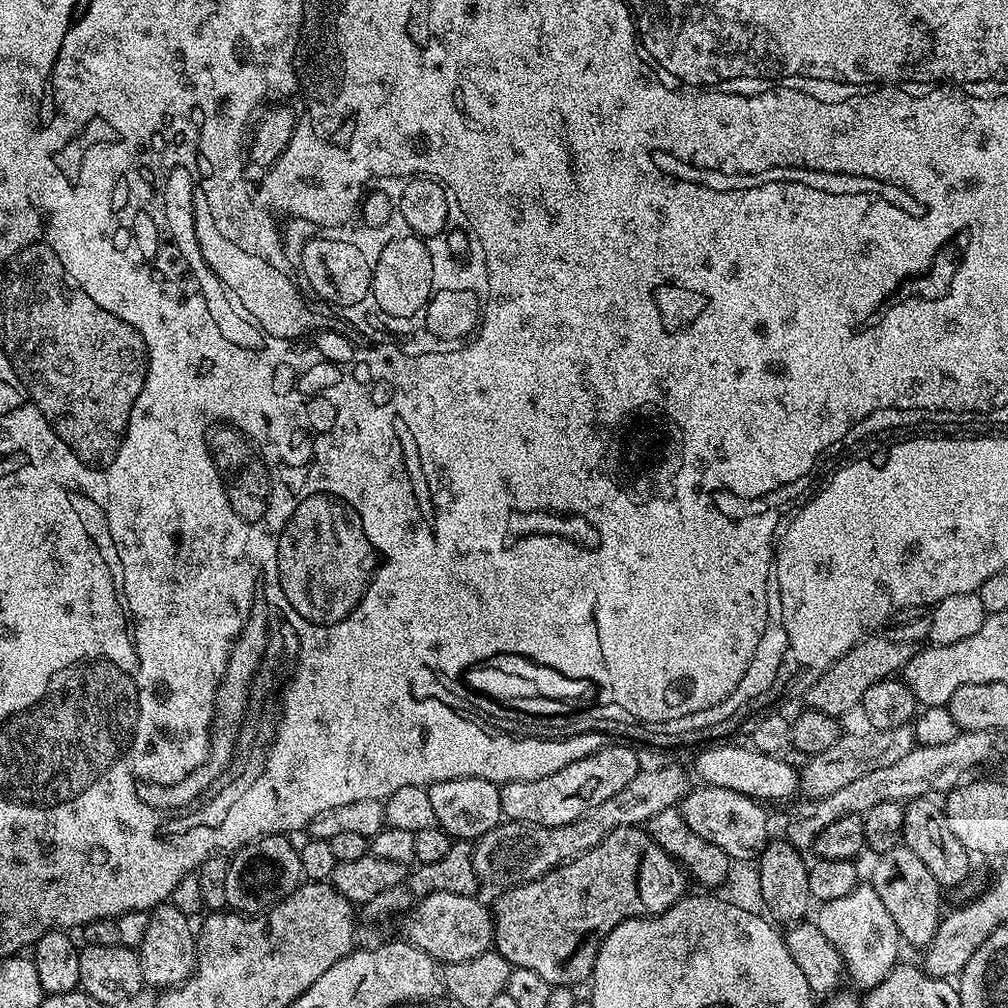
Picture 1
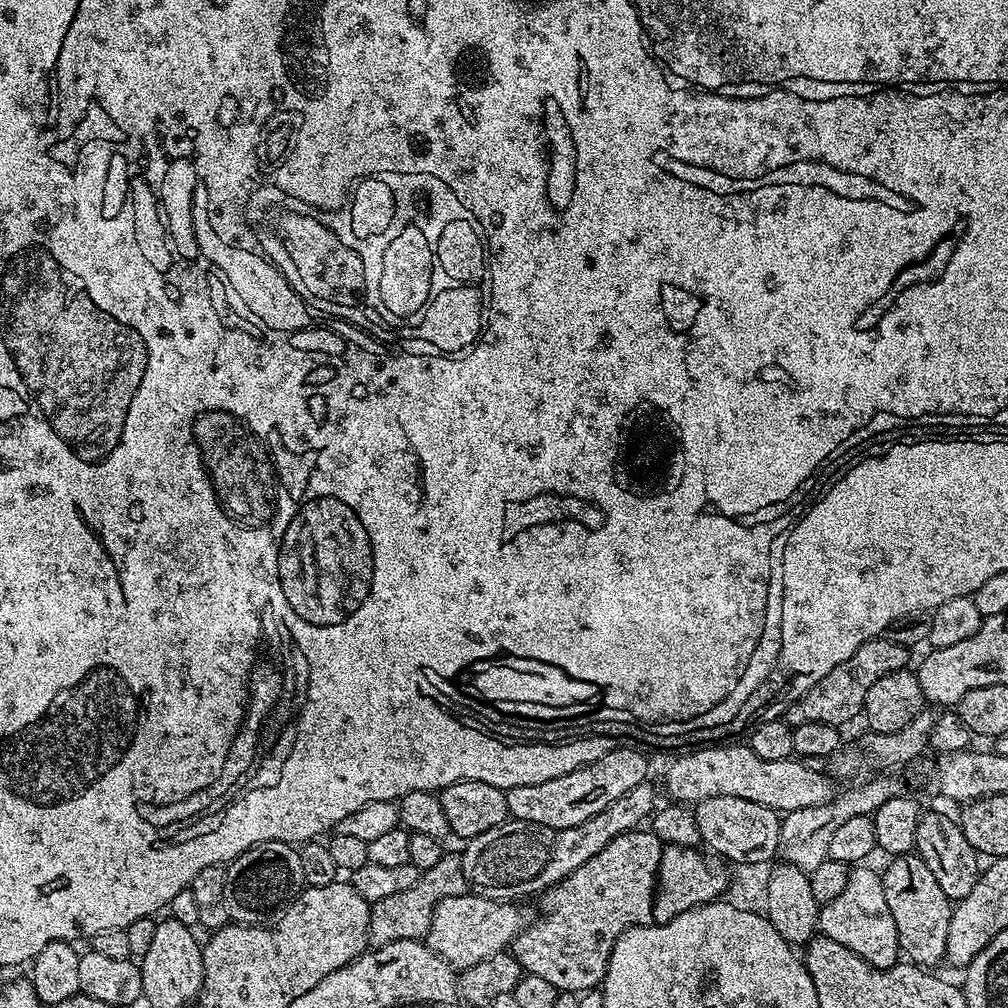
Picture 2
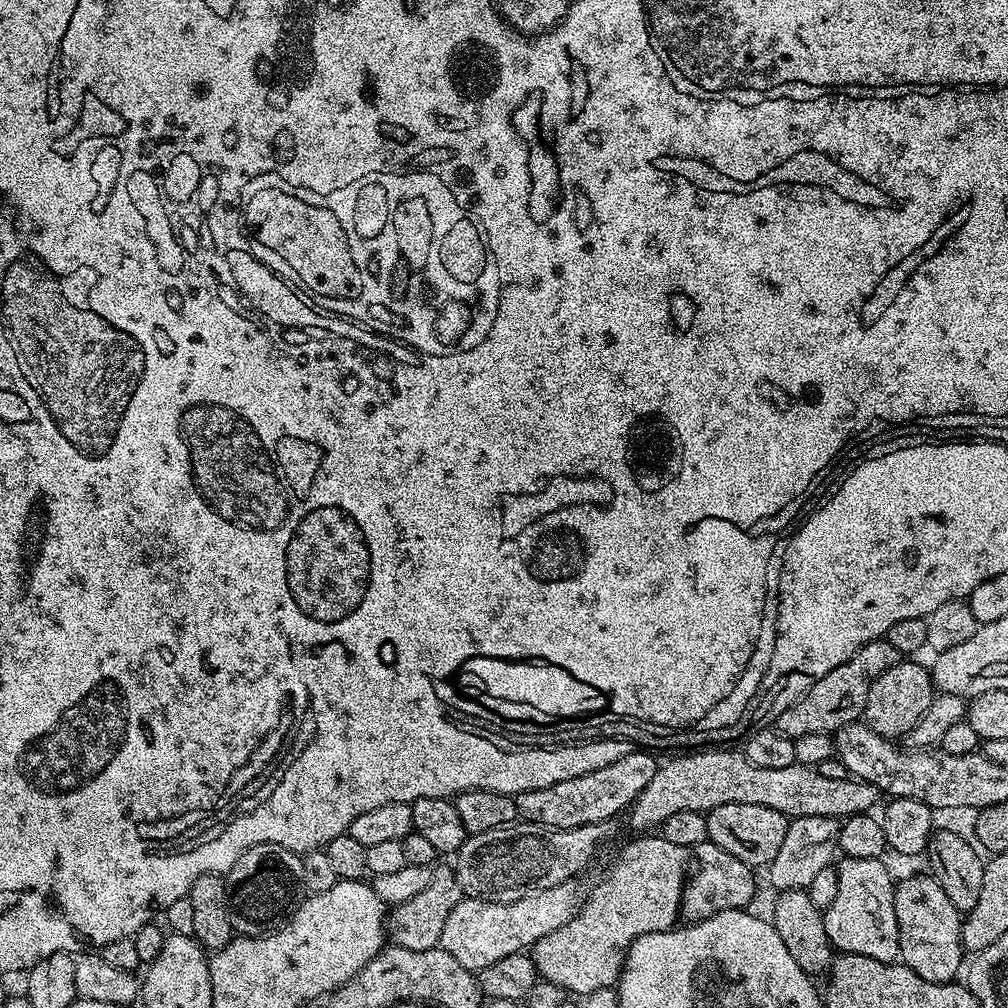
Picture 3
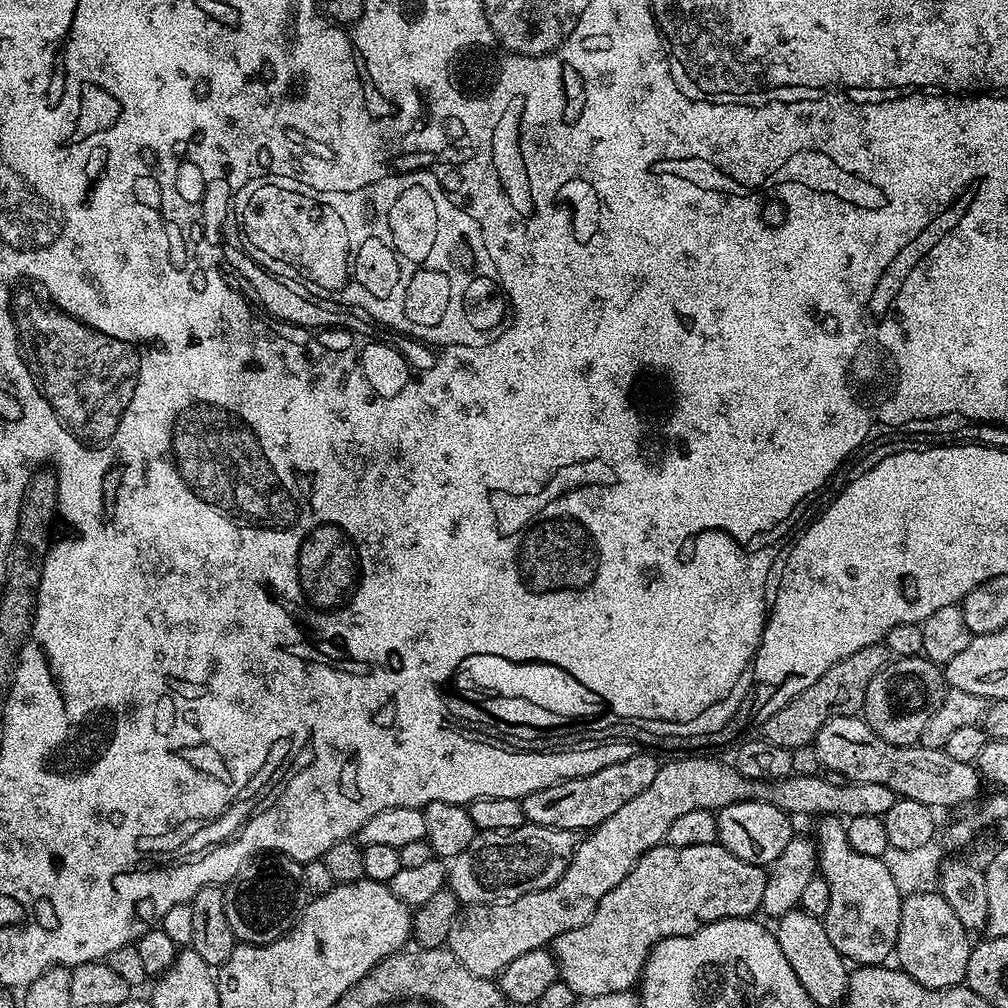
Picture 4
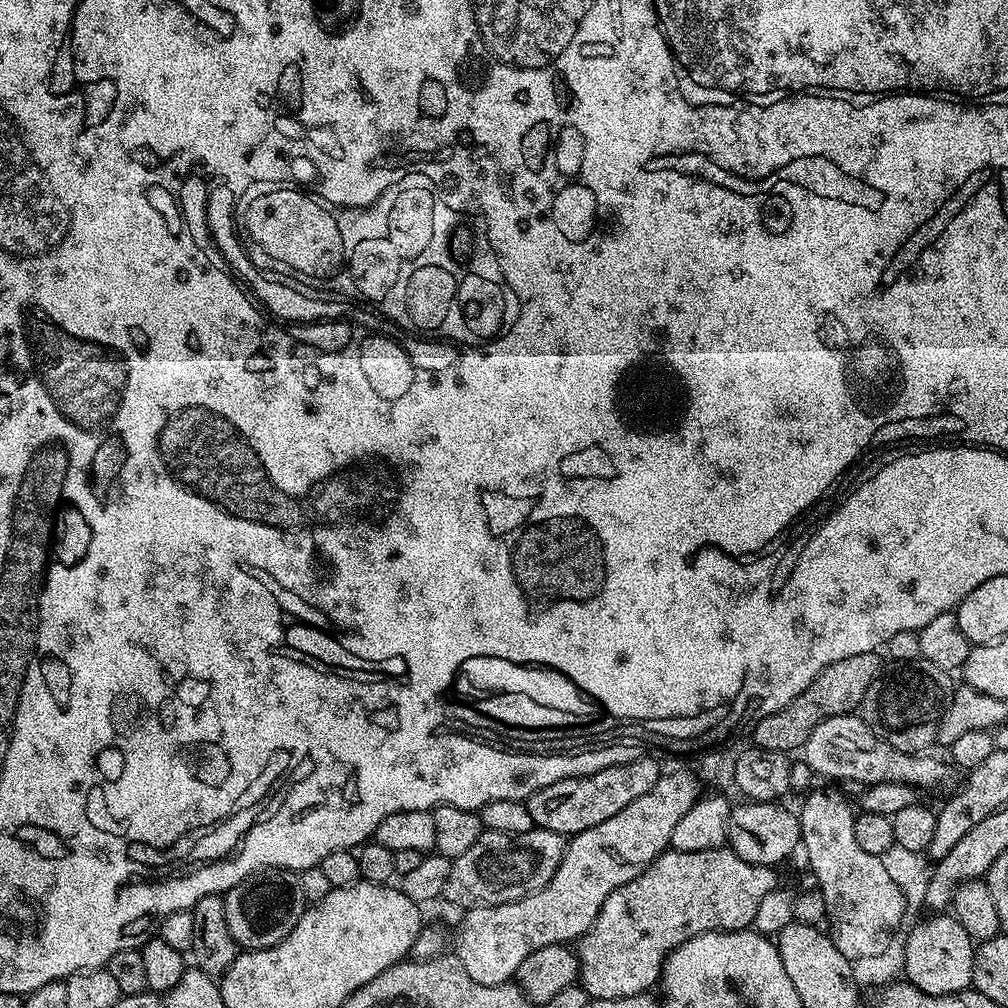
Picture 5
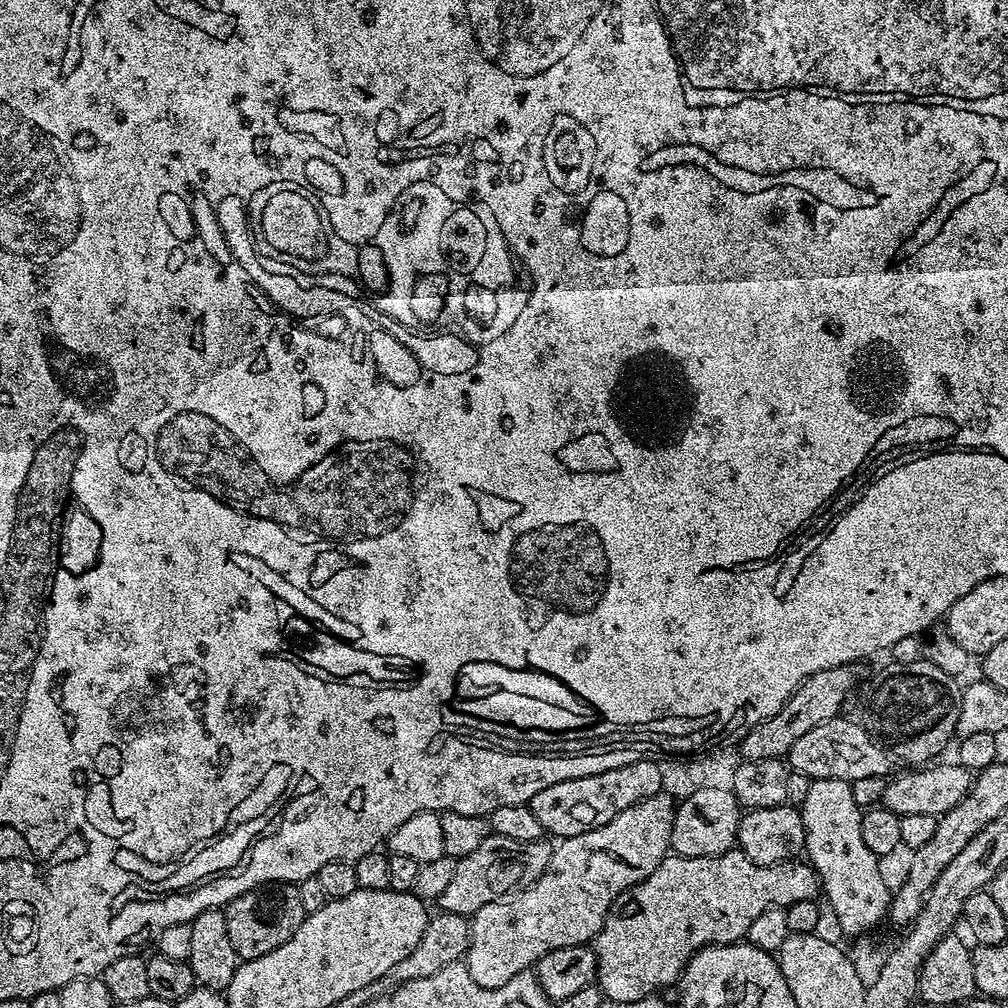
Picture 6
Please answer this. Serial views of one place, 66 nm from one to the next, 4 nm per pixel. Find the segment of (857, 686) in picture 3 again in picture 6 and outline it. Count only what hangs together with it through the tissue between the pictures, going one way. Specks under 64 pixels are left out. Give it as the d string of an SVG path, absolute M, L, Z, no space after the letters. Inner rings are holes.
M843 664L834 666L830 670L822 670L810 678L803 680L792 691L786 703L770 718L751 725L748 733L740 740L740 756L745 760L757 760L758 758L774 758L779 760L787 757L790 746L814 730L814 726L822 726L822 722L835 720L841 715L840 707L848 700L848 695L856 688L860 680L859 667L856 664Z

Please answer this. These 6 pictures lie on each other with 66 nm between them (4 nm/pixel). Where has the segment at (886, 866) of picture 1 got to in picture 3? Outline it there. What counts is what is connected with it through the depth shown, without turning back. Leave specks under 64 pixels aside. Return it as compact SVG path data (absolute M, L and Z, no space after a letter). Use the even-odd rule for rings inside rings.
M931 874L908 876L901 884L899 881L895 885L895 890L894 914L900 931L899 959L914 970L918 978L926 978L926 982L946 984L955 981L959 972L961 975L966 960L964 943L960 941L962 913L956 909L954 902L950 902L950 898L946 898L946 890L938 886Z

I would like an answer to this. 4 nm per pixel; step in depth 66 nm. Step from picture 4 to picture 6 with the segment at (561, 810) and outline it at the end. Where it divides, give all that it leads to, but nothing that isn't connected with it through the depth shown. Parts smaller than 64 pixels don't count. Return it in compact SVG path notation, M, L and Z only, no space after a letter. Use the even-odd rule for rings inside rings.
M647 758L632 762L618 769L606 770L602 774L594 774L586 778L570 778L566 782L558 782L554 786L546 786L546 790L538 790L534 798L528 801L528 809L542 822L545 833L553 832L556 838L586 834L598 826L606 826L610 818L622 814L630 806L642 802L646 798L654 798L662 790L662 777L659 763Z

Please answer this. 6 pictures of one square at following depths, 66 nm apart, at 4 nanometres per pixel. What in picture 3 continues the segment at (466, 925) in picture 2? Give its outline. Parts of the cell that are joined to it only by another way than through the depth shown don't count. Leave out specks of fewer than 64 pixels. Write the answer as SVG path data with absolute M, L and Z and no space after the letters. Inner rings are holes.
M573 878L550 890L538 890L534 894L505 904L463 898L450 910L449 917L446 918L439 947L454 954L454 958L458 958L458 962L462 962L462 966L466 966L473 974L479 974L484 968L494 966L494 962L498 962L498 958L510 958L510 954L518 954L531 949L533 944L546 938L546 934L552 934L554 930L558 930L558 926L564 926L570 918L574 918L580 912L580 905L586 899L585 889L583 887L580 889L580 882L579 879Z

